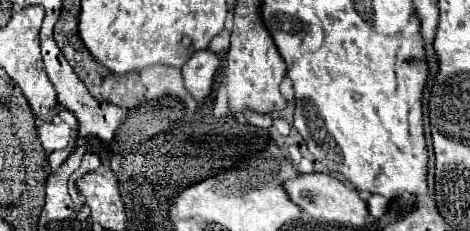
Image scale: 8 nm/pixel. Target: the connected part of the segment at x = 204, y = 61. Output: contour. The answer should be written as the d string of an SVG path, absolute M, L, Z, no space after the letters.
M208 49L194 53L188 63L182 67L182 75L184 75L184 85L188 89L188 93L202 103L204 99L210 97L212 91L212 79L214 73L218 69L218 57L214 53L210 53Z

